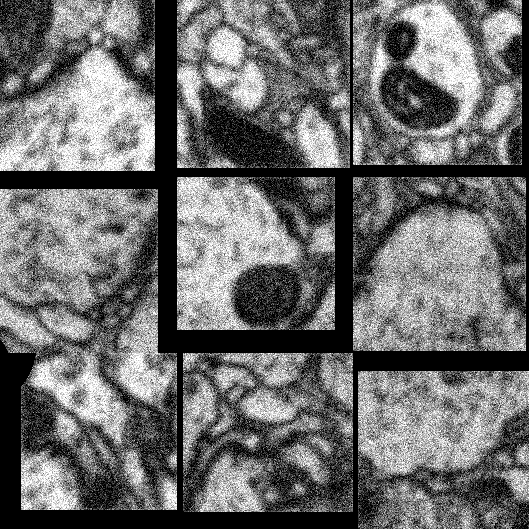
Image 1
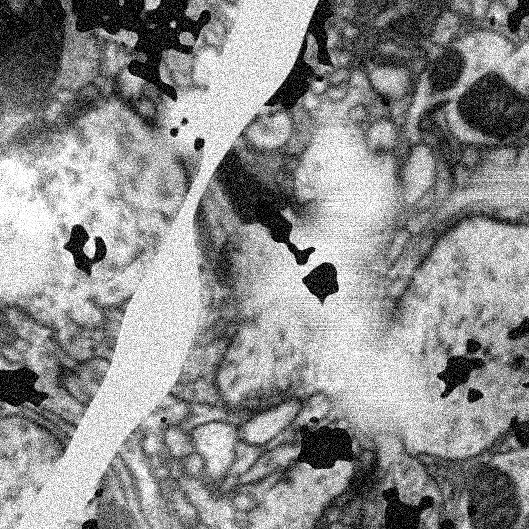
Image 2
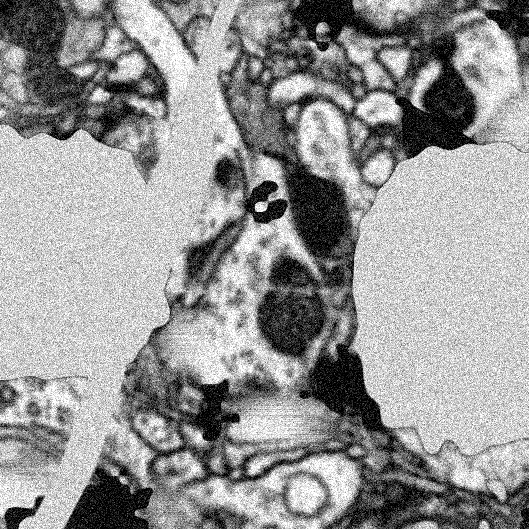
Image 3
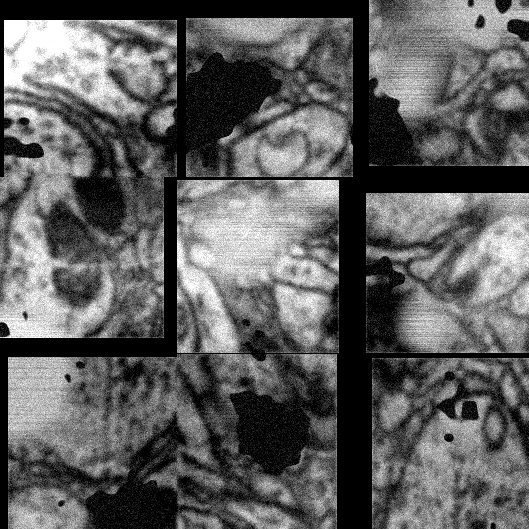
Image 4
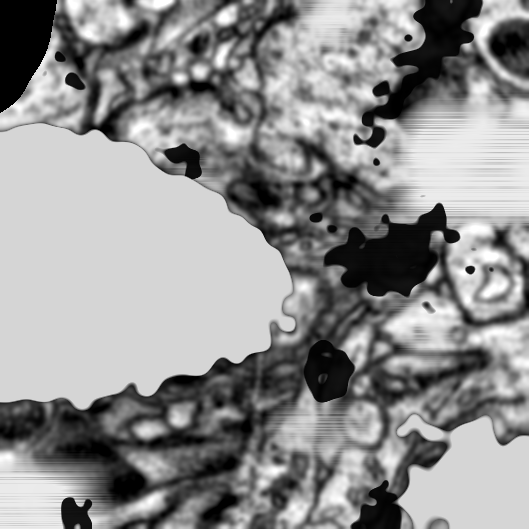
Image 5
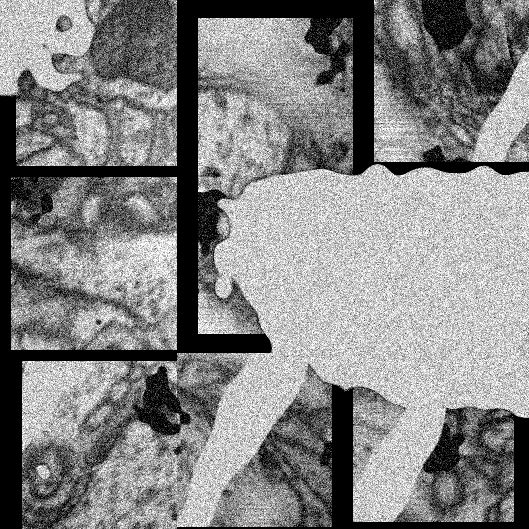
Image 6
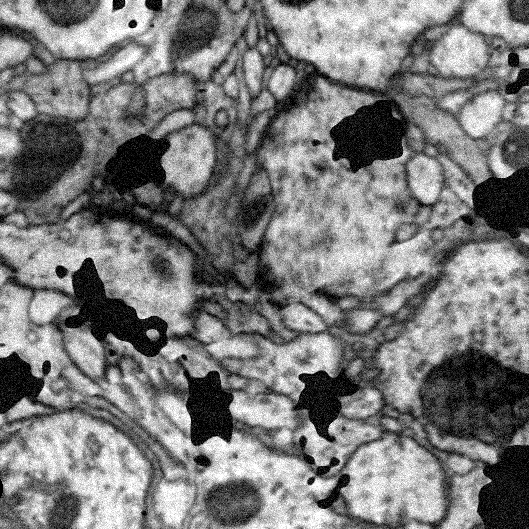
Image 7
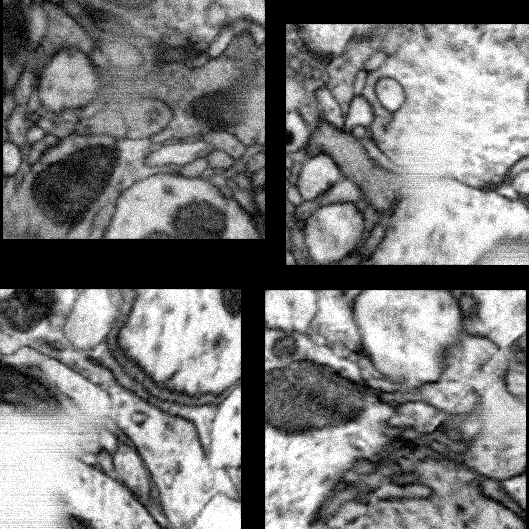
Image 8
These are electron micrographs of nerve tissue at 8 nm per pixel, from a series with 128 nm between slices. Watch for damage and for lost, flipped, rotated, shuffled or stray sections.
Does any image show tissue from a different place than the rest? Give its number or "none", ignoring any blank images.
none

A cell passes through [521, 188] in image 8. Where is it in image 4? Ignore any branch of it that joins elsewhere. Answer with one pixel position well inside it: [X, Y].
[302, 273]

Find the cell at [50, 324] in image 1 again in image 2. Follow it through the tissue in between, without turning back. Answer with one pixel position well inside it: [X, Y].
[87, 314]

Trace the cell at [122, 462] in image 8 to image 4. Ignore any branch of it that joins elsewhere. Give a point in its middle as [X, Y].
[142, 75]

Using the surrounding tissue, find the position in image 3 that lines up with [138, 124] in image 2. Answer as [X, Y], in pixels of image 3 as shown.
[138, 96]

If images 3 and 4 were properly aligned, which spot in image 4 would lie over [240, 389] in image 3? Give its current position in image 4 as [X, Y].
[239, 48]

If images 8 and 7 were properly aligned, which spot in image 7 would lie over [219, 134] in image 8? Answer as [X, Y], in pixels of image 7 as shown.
[58, 109]

